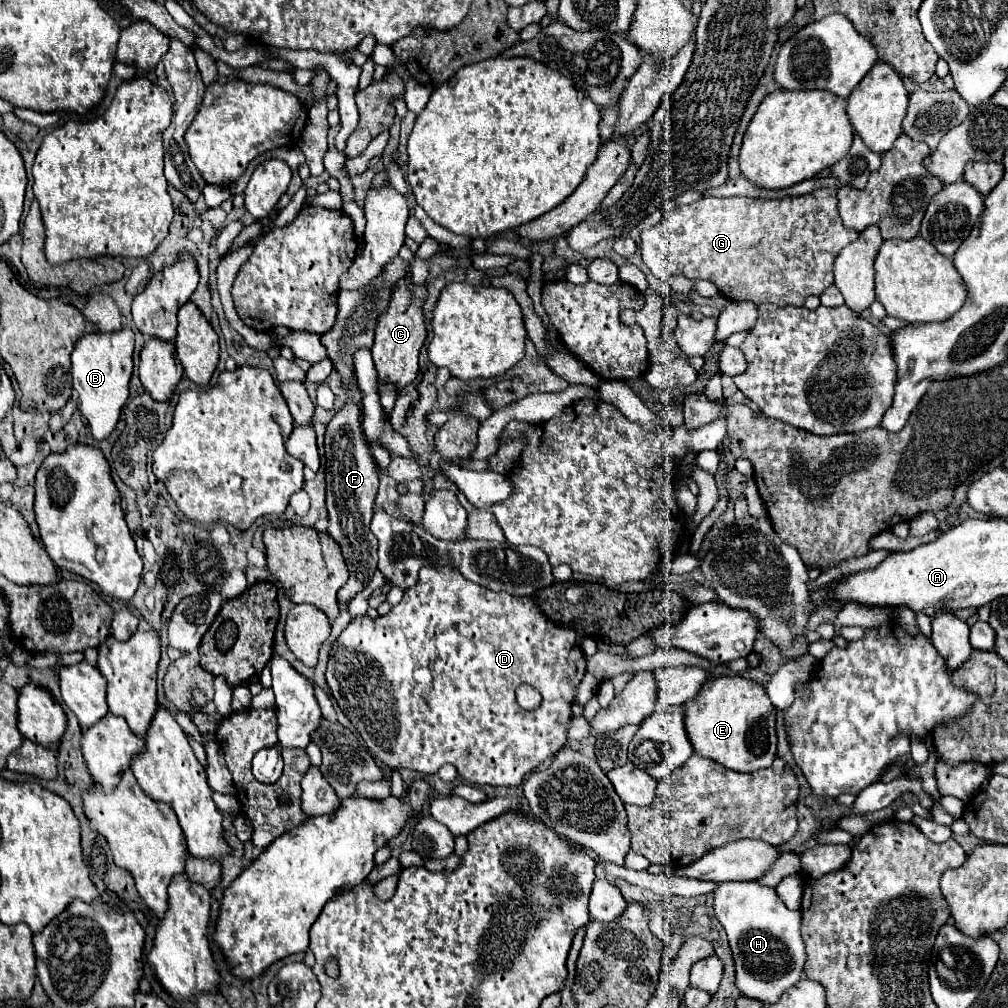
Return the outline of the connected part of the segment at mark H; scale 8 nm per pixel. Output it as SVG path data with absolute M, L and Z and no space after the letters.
M747 880L747 882L717 882L715 890L715 916L719 918L721 926L727 932L729 946L735 958L735 970L737 970L737 988L741 994L749 998L757 998L763 1004L775 1002L787 988L791 988L803 972L805 964L805 942L801 938L801 912L799 910L789 910L779 896L775 894L773 888L759 884L757 880Z

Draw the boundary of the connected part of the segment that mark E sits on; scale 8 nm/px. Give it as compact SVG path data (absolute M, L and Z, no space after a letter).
M709 676L699 698L685 704L685 728L697 754L735 772L757 772L771 766L777 754L775 714L761 684L743 676Z

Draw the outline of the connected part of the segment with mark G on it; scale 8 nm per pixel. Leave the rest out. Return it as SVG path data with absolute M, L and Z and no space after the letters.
M819 188L813 190L811 194L805 196L795 196L795 198L783 198L783 200L765 200L765 198L701 198L699 202L687 204L687 206L675 206L667 212L663 212L661 220L653 226L641 232L641 254L643 254L643 262L645 266L663 282L667 282L671 276L685 276L685 278L703 278L703 280L711 280L719 292L727 298L727 300L749 300L755 304L763 304L763 302L773 302L775 306L803 306L805 298L809 294L819 296L825 288L833 286L833 262L837 258L837 254L851 244L857 238L857 232L847 230L839 218L839 208L837 208L837 188Z

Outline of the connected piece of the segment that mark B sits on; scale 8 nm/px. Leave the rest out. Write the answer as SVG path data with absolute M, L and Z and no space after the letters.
M129 328L111 334L87 334L75 344L71 354L73 388L79 396L79 410L87 418L95 440L105 440L121 418L121 408L129 396L129 380L133 374L133 350L135 336Z

